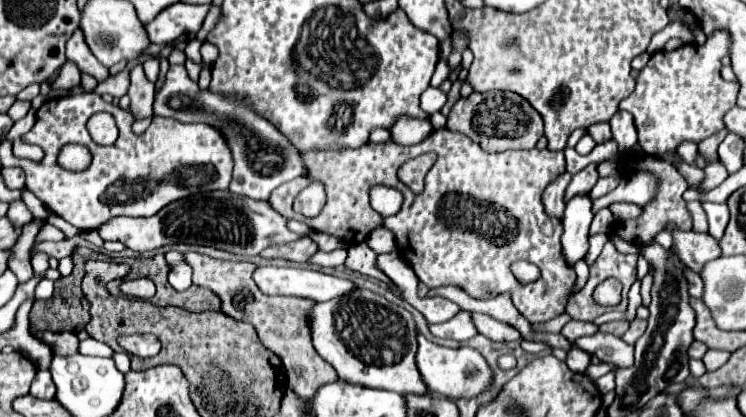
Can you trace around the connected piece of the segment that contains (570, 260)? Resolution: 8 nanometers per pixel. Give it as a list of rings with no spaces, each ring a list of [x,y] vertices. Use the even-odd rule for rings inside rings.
[[[589,193],[573,197],[563,215],[563,257],[569,267],[575,267],[579,259],[587,255],[589,249],[589,225],[591,225],[593,213],[591,213],[591,199]]]

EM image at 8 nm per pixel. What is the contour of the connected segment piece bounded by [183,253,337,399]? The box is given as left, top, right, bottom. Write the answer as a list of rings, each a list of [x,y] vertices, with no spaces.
[[[183,253],[183,259],[187,265],[191,265],[193,269],[193,283],[195,285],[201,285],[201,287],[209,287],[219,299],[221,299],[221,311],[229,317],[233,317],[235,321],[247,321],[251,323],[255,329],[257,329],[257,335],[261,339],[261,343],[271,351],[275,353],[283,367],[285,367],[285,373],[287,373],[287,385],[301,397],[305,399],[313,399],[317,387],[321,383],[329,383],[329,379],[337,379],[337,373],[333,371],[333,367],[329,363],[325,363],[313,343],[311,343],[311,335],[309,335],[309,327],[305,327],[305,311],[309,307],[313,307],[313,301],[309,299],[301,299],[301,297],[265,297],[252,279],[256,265],[249,261],[235,263],[233,261],[214,259],[207,255],[199,255],[199,253]]]

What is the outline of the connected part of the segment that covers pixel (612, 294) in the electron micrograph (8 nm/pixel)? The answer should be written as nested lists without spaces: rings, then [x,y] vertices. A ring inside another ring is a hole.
[[[605,279],[595,289],[593,297],[603,305],[617,305],[621,301],[621,283],[617,279]]]

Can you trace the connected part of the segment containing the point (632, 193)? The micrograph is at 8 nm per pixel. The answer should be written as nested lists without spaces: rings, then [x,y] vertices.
[[[641,171],[641,173],[623,175],[617,189],[613,189],[609,195],[593,201],[593,213],[597,213],[597,209],[601,209],[601,207],[611,205],[613,201],[631,201],[639,207],[645,207],[651,201],[651,197],[655,195],[655,191],[657,191],[657,179],[651,173]]]

